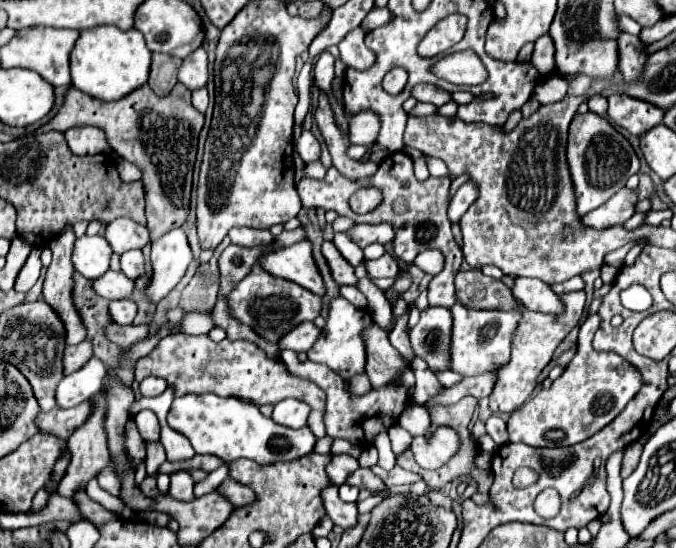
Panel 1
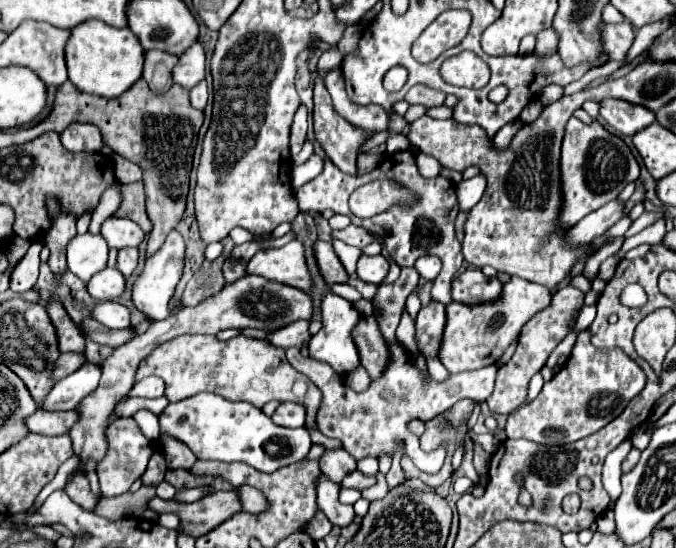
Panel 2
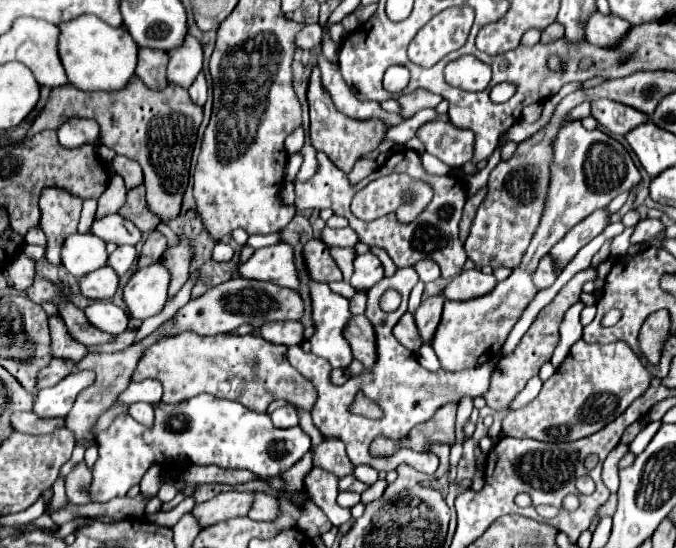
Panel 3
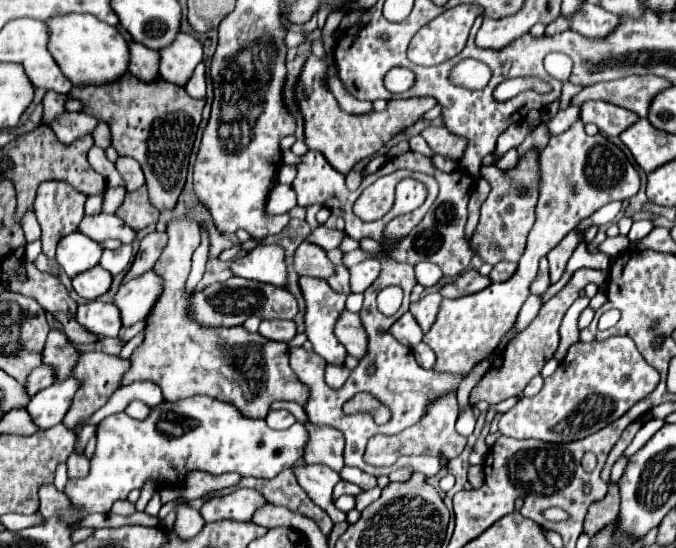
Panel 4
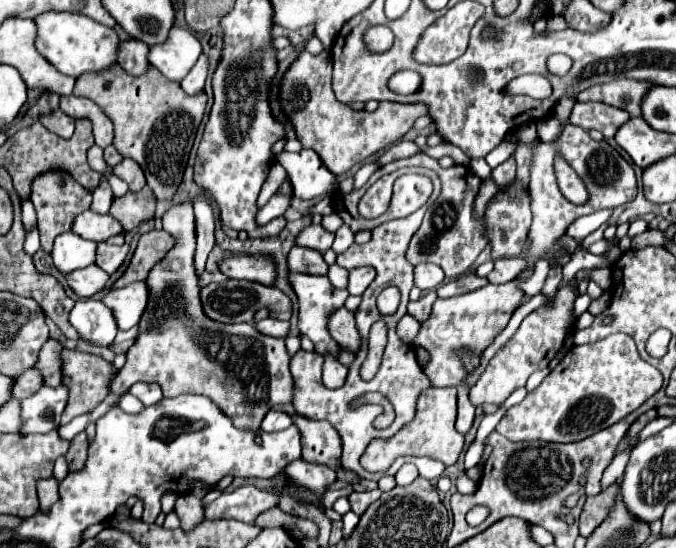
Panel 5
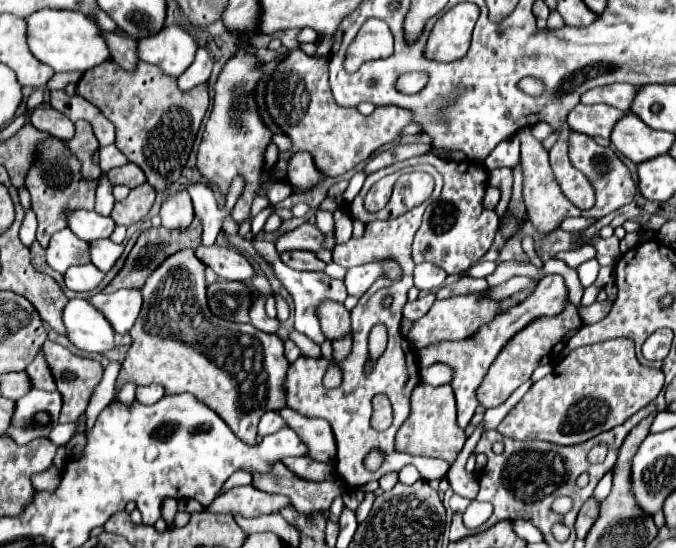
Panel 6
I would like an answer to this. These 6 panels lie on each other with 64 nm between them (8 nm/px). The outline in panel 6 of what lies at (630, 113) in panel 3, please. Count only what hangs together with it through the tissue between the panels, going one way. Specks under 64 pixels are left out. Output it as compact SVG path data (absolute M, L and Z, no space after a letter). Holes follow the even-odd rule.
M578 104L570 114L568 114L568 126L574 132L586 134L586 136L602 136L610 138L614 124L624 116L624 112L608 106L608 104L594 104L594 106L584 106Z

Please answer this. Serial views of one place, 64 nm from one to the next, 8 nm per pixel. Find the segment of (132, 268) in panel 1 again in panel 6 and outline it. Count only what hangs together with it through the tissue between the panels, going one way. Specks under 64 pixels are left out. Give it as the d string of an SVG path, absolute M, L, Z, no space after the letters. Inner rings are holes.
M110 238L90 242L90 262L102 272L108 272L122 252L124 252L124 246L114 244Z

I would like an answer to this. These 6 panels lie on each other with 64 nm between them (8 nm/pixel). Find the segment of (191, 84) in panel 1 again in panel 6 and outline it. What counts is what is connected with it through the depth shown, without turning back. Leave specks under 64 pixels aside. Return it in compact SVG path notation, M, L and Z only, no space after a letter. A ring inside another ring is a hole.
M164 26L156 36L138 40L140 60L160 66L166 74L178 78L190 64L198 50L194 38L180 26Z

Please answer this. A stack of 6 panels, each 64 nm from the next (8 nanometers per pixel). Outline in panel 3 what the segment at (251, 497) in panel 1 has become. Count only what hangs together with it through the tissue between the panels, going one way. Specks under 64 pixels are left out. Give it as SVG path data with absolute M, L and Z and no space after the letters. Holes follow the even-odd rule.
M256 492L254 494L254 508L250 510L248 516L258 522L272 522L272 520L276 520L276 516L280 516L280 504L276 498Z

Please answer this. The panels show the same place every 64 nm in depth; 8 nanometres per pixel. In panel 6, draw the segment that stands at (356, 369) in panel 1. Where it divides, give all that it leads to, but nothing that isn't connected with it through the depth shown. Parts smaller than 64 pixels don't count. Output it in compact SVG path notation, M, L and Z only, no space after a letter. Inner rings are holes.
M252 236L252 244L254 244L254 250L270 264L270 268L274 270L274 274L276 274L276 278L282 282L282 286L290 292L290 296L292 296L292 300L294 300L294 306L296 306L296 324L294 324L294 328L296 328L298 332L302 332L304 336L308 336L310 340L314 340L316 344L322 344L322 342L326 340L326 336L324 336L322 330L320 330L320 322L318 322L318 318L316 318L316 306L318 306L322 300L344 302L346 296L348 296L344 282L330 278L326 272L298 272L298 270L288 268L288 266L280 260L280 256L278 256L278 252L276 252L276 248L274 248L274 242L270 242L270 240L260 240L260 238Z

